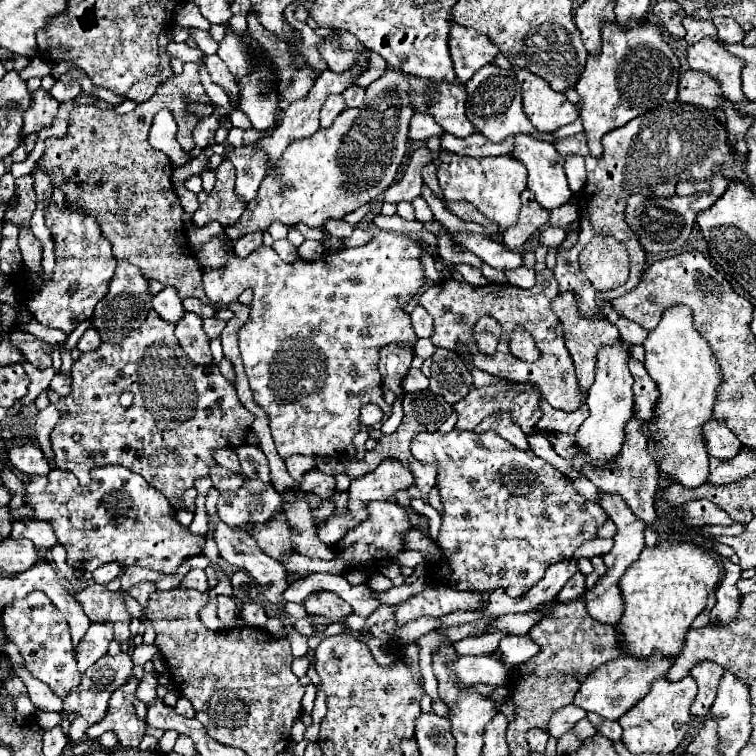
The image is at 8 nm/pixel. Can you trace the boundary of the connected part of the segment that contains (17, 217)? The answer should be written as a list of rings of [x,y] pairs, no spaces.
[[[25,174],[21,178],[15,180],[15,188],[17,188],[17,204],[15,206],[7,206],[3,222],[11,222],[17,228],[29,230],[29,222],[35,210],[35,178],[33,174]]]

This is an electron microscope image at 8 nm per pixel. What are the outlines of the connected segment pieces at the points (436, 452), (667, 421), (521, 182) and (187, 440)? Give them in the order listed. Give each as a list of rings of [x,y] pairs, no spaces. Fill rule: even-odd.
[[[421,432],[413,438],[411,452],[423,464],[437,466],[437,488],[443,504],[443,524],[437,536],[437,546],[443,556],[429,566],[429,574],[455,590],[477,590],[483,592],[483,598],[487,600],[489,592],[501,586],[509,596],[519,598],[543,578],[551,564],[573,558],[573,552],[583,542],[595,538],[597,528],[609,518],[601,506],[579,496],[577,490],[569,486],[563,474],[551,464],[535,456],[531,450],[517,450],[493,432]]]
[[[673,306],[665,310],[659,326],[649,332],[647,340],[643,342],[645,348],[645,368],[649,376],[655,380],[659,398],[653,408],[653,418],[645,420],[641,426],[641,432],[647,438],[647,454],[657,462],[659,476],[667,478],[671,482],[677,482],[685,488],[697,488],[707,482],[709,478],[709,454],[705,446],[703,436],[703,424],[713,418],[713,408],[717,402],[717,392],[723,384],[723,370],[715,358],[715,352],[711,344],[693,328],[693,320],[687,306]]]
[[[441,152],[439,160],[441,164],[437,168],[437,178],[439,178],[441,192],[443,192],[441,200],[445,204],[451,204],[457,200],[469,200],[501,232],[517,224],[519,210],[521,210],[519,196],[527,188],[525,166],[521,162],[509,156],[471,158],[471,156],[459,156],[455,152]]]
[[[149,310],[141,328],[129,334],[119,346],[101,344],[97,350],[79,356],[73,364],[73,390],[67,398],[59,398],[51,392],[49,398],[61,412],[59,424],[51,432],[55,462],[57,468],[73,472],[83,488],[91,486],[93,468],[119,464],[141,474],[169,500],[171,508],[177,510],[183,506],[183,492],[193,488],[195,480],[207,478],[209,470],[217,466],[213,458],[217,450],[235,450],[245,444],[253,414],[241,406],[235,388],[221,376],[215,364],[203,366],[203,370],[191,362],[185,364],[185,354],[177,346],[173,328],[175,326],[157,316],[155,310]],[[123,392],[133,394],[133,404],[129,408],[119,404]]]

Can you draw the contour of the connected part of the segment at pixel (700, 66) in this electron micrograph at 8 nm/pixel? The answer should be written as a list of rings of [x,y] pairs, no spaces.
[[[705,38],[687,46],[687,62],[693,70],[709,74],[719,82],[723,96],[729,102],[741,104],[746,101],[741,90],[741,60],[717,46],[717,40]]]

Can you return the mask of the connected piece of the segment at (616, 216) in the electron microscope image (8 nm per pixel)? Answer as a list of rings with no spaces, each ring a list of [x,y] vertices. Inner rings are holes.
[[[683,102],[663,104],[627,122],[625,126],[605,134],[603,158],[599,160],[595,160],[589,154],[589,148],[585,146],[585,134],[575,134],[565,140],[557,140],[555,148],[559,150],[561,156],[571,156],[571,154],[583,156],[585,168],[587,168],[587,182],[577,198],[577,206],[581,212],[579,214],[579,228],[581,228],[579,242],[569,252],[567,250],[557,252],[557,266],[553,270],[559,284],[559,292],[571,290],[575,294],[575,300],[579,304],[579,314],[583,318],[605,318],[605,312],[597,306],[597,300],[605,300],[605,298],[585,278],[577,260],[579,252],[591,242],[591,238],[613,236],[629,252],[627,284],[615,288],[613,296],[627,294],[631,288],[635,288],[645,270],[645,264],[647,264],[645,250],[637,242],[637,236],[631,232],[631,228],[625,224],[625,208],[627,208],[627,198],[631,194],[639,192],[649,198],[671,198],[675,194],[677,182],[681,180],[711,182],[715,176],[713,168],[717,166],[723,166],[723,174],[729,178],[727,168],[731,164],[735,164],[737,168],[737,180],[741,180],[743,184],[749,184],[749,176],[745,176],[747,154],[739,154],[731,150],[729,134],[725,126],[709,110],[697,108],[693,104],[683,104]]]

